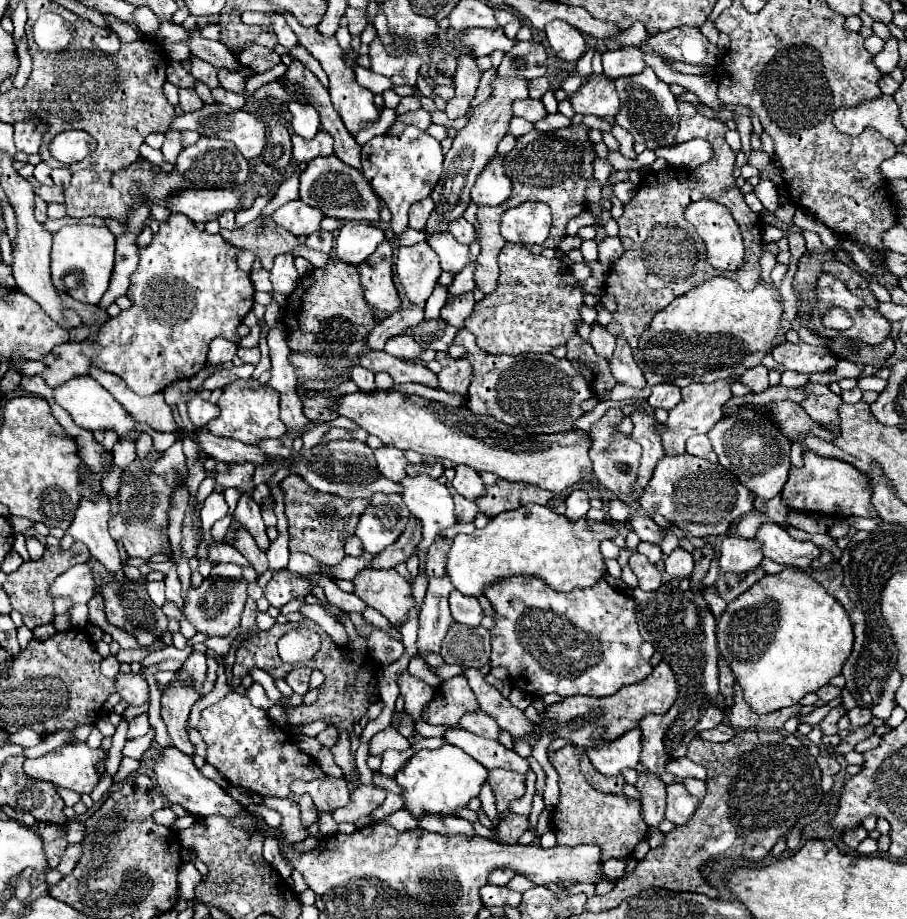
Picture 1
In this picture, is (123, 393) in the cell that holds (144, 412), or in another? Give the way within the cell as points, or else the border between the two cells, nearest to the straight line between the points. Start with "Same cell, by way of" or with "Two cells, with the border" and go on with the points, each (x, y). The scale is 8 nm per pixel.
Same cell, by way of (134, 403)

